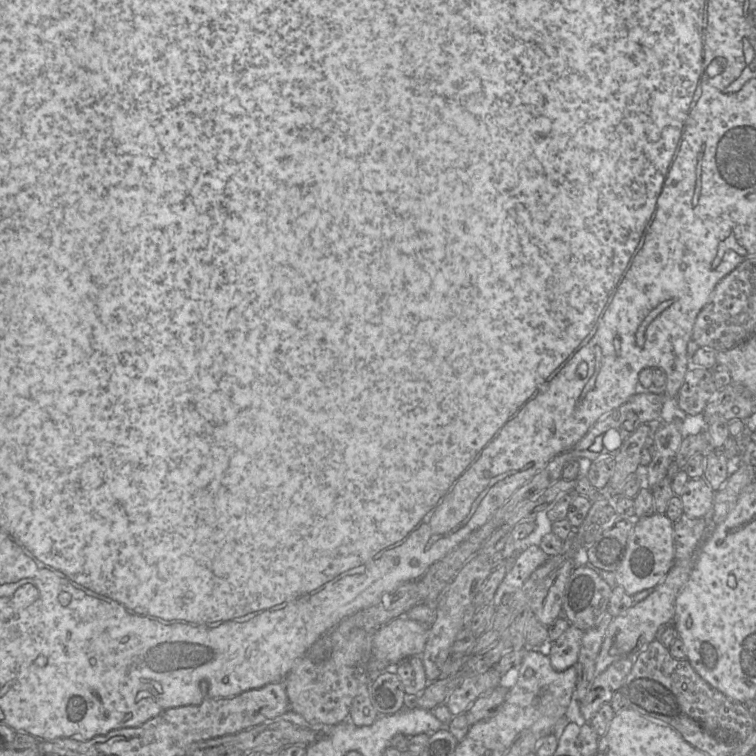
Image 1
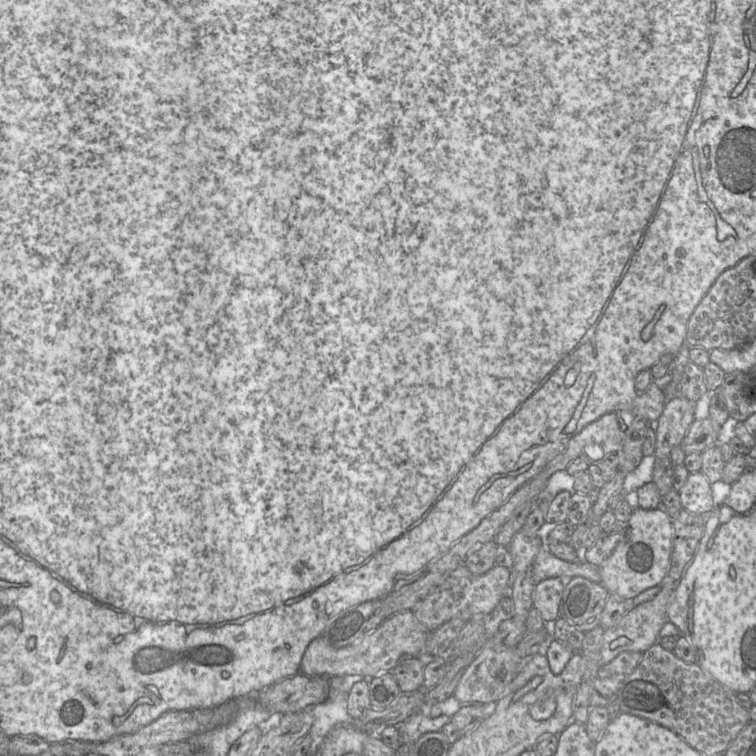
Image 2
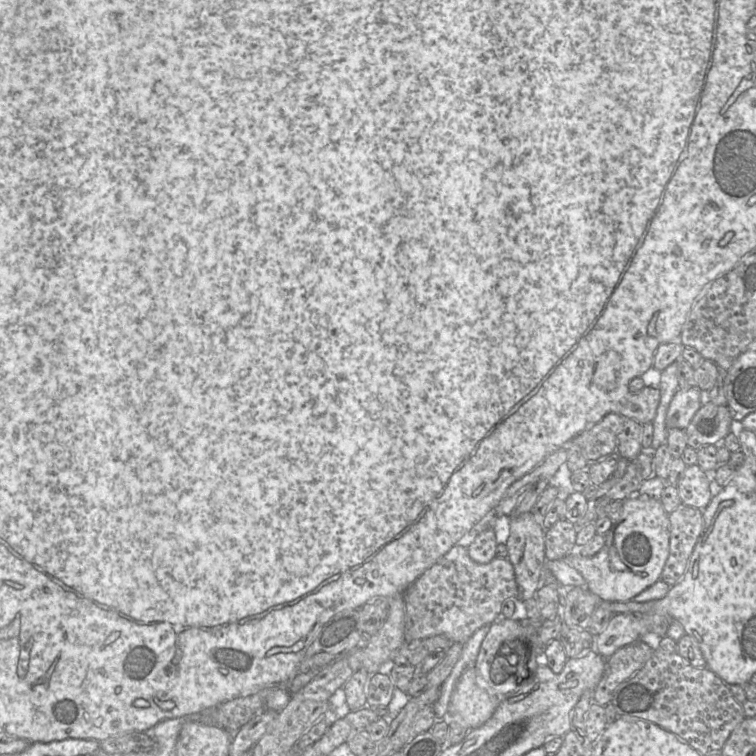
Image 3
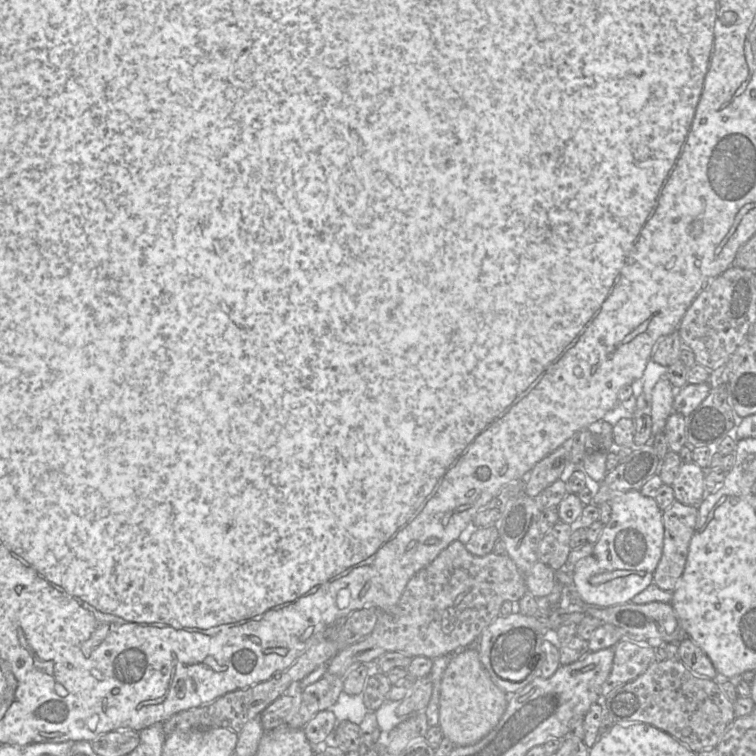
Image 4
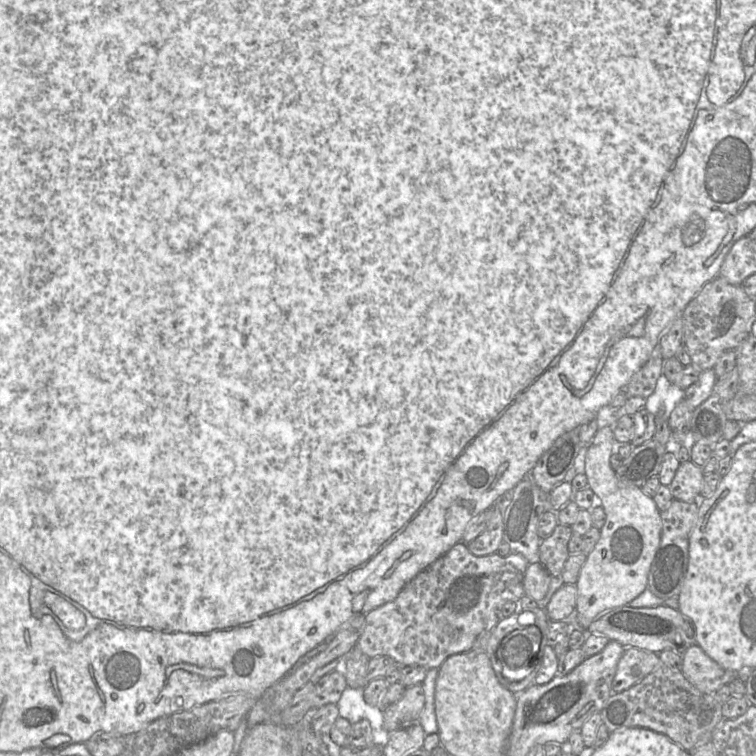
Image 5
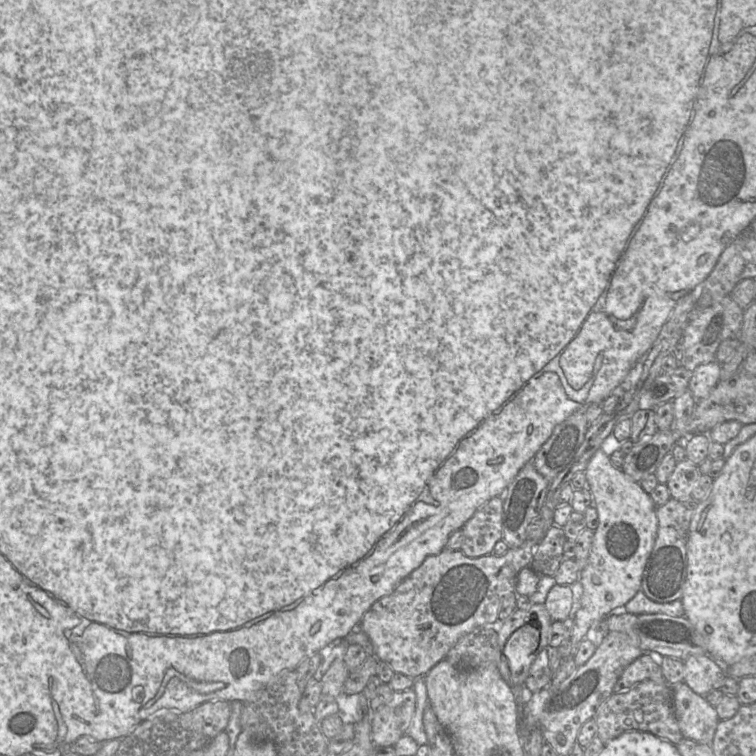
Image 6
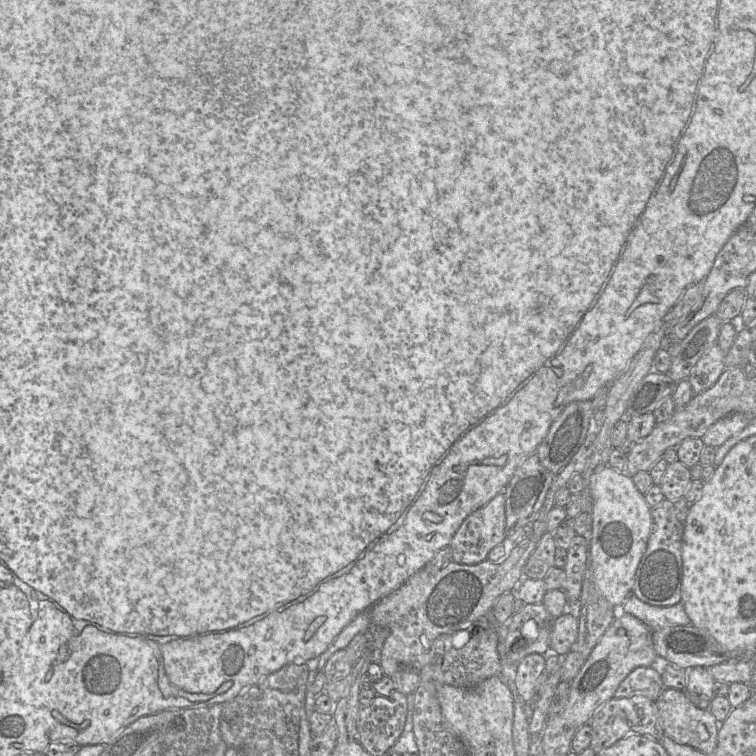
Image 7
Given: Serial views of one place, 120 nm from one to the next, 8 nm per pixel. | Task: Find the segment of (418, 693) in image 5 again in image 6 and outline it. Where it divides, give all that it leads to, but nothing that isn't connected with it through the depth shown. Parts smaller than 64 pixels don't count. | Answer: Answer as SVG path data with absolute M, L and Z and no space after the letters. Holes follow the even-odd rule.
M413 688L393 692L391 699L378 707L371 720L371 739L375 745L394 746L406 734L416 709Z

